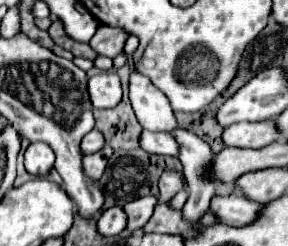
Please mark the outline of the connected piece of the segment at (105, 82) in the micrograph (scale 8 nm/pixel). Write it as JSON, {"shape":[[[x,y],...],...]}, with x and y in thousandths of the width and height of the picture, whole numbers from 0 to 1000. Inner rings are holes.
{"shape":[[[354,289],[340,305],[319,305],[306,329],[306,370],[333,443],[382,443],[424,411],[424,354],[403,297]]]}

